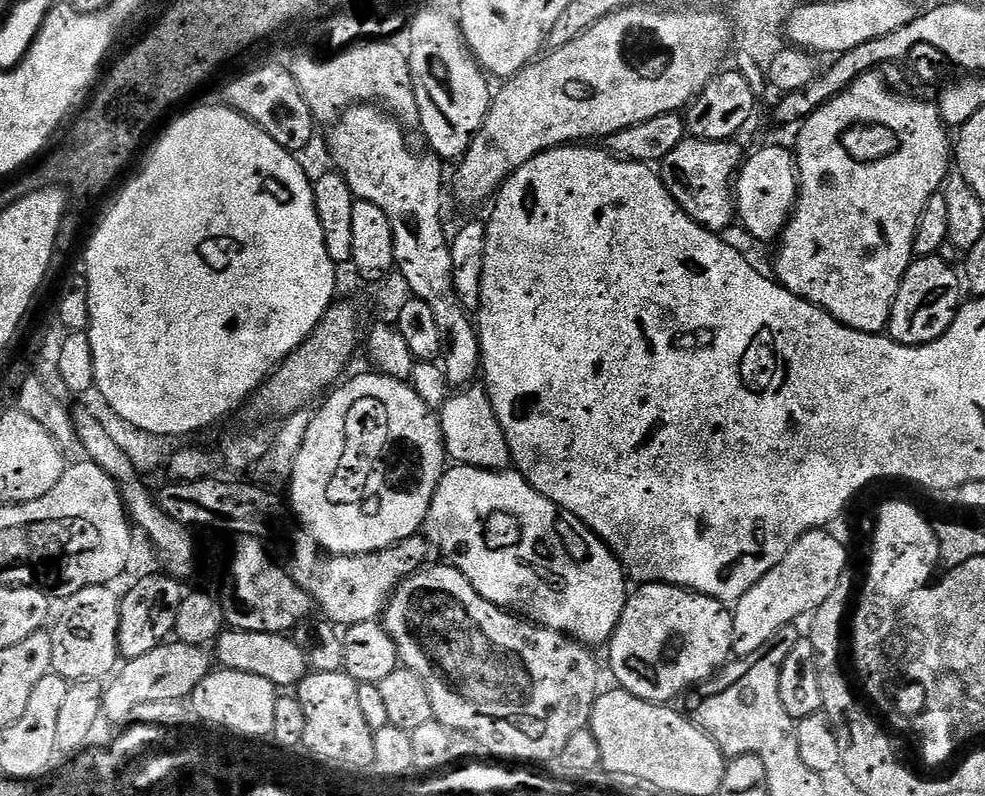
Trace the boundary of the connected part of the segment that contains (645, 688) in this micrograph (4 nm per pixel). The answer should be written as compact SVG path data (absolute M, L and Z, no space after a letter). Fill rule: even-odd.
M641 583L640 589L633 591L628 597L626 606L622 610L622 618L618 622L618 626L614 630L612 639L607 645L608 664L612 667L612 676L617 680L619 687L623 691L634 694L638 698L642 698L651 704L667 705L672 702L675 696L683 694L687 688L695 689L697 686L704 684L707 680L712 679L725 664L733 659L732 651L732 608L723 600L716 600L713 596L704 596L700 592L694 592L687 588L677 588L674 584L649 584Z

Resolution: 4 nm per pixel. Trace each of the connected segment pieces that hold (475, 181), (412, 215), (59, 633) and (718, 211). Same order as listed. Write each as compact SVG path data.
M637 6L635 8L623 8L590 26L586 34L574 38L574 42L568 43L561 48L551 49L547 54L541 55L532 61L527 68L523 68L517 76L509 76L503 81L504 84L499 89L495 89L492 97L492 104L488 108L488 113L484 119L484 125L474 134L466 154L459 161L460 169L456 172L456 196L465 204L472 208L475 204L487 205L495 197L499 187L512 175L513 172L522 167L530 158L534 158L539 152L547 152L550 148L571 145L573 142L588 142L591 136L601 136L607 138L614 135L618 130L626 130L630 126L638 126L638 122L646 122L650 118L658 118L658 114L667 112L680 112L687 109L692 99L703 90L712 80L717 72L721 71L724 55L728 52L730 40L730 20L723 12L696 12L697 10L661 10L651 6Z
M357 106L347 108L343 116L336 121L328 136L328 152L332 155L335 171L346 178L353 196L358 200L374 202L390 218L390 226L394 230L395 271L400 272L402 279L408 283L413 297L424 300L426 306L434 314L434 322L438 322L438 335L442 338L440 360L449 385L460 390L471 385L477 379L482 368L480 358L480 337L475 323L470 321L470 314L458 302L456 291L452 289L450 278L450 240L444 237L444 228L440 225L440 207L444 204L444 168L435 155L419 156L408 149L408 140L404 137L405 129L399 120L388 115L376 106Z
M111 585L87 587L73 599L72 611L51 629L51 666L55 675L69 682L109 677L120 660L118 632L121 620L121 595Z
M686 138L660 161L658 175L674 202L694 223L719 234L734 222L734 181L741 163L736 142Z

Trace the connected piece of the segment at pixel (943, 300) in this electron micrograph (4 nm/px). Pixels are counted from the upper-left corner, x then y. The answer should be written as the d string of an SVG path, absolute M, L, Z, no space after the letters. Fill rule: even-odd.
M935 255L913 259L898 286L898 294L890 310L887 335L906 346L922 346L942 338L960 312L960 284L962 288L961 273L942 257Z

